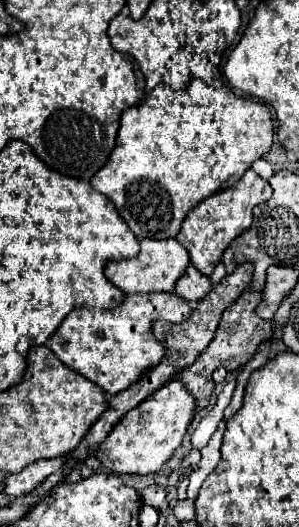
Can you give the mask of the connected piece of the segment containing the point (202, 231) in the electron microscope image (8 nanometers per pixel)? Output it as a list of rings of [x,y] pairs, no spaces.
[[[252,168],[246,170],[246,174],[230,188],[202,200],[198,206],[194,206],[188,216],[182,222],[182,228],[176,236],[176,240],[188,250],[190,262],[206,276],[214,272],[214,266],[220,262],[222,252],[226,246],[240,236],[250,224],[252,224],[252,208],[266,202],[272,194],[272,188],[266,180],[262,180]]]

